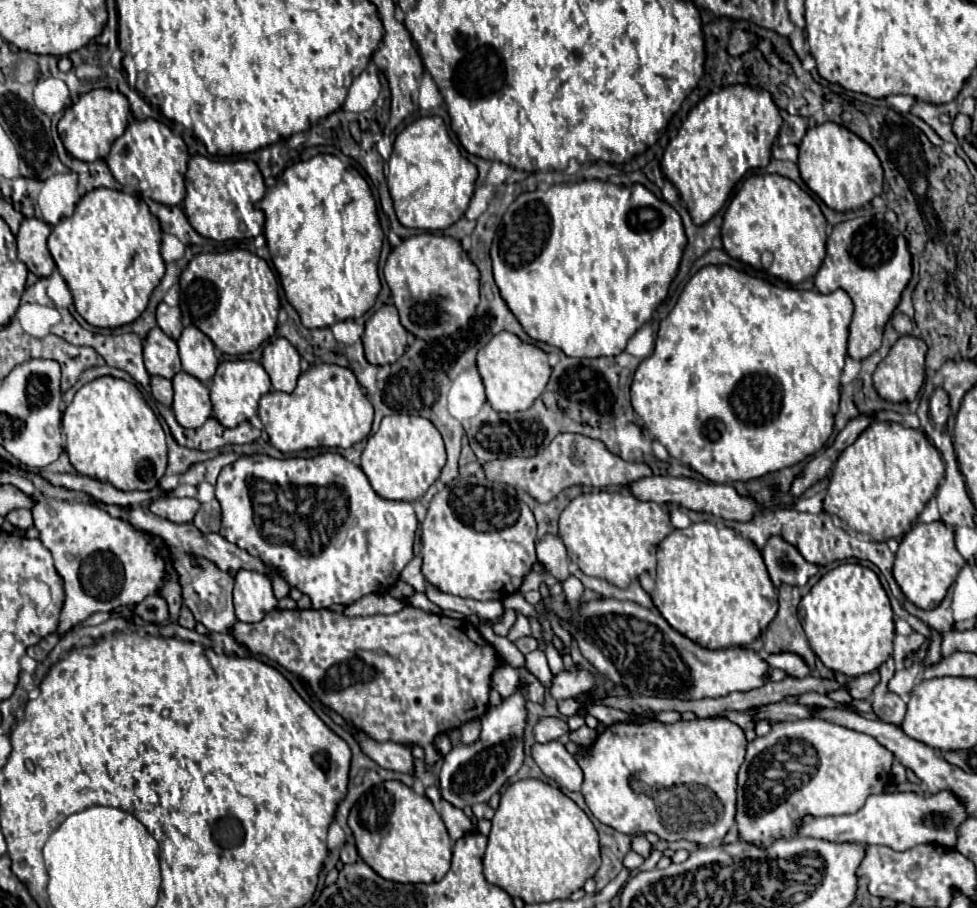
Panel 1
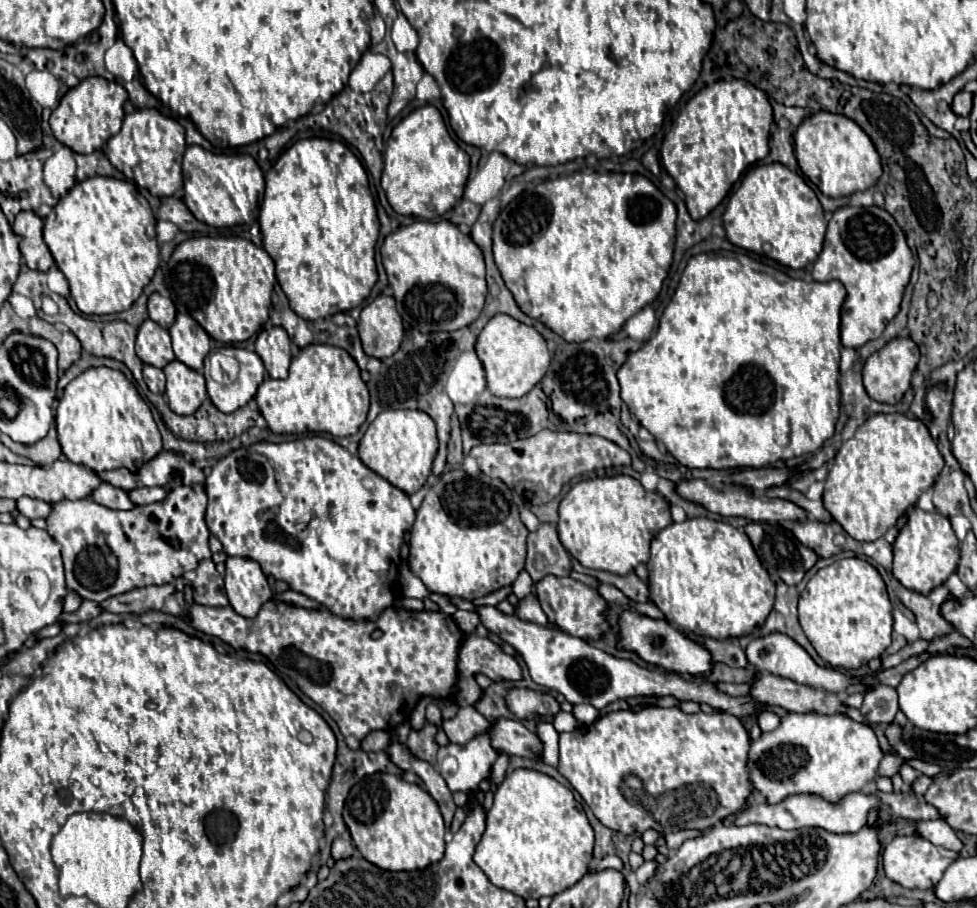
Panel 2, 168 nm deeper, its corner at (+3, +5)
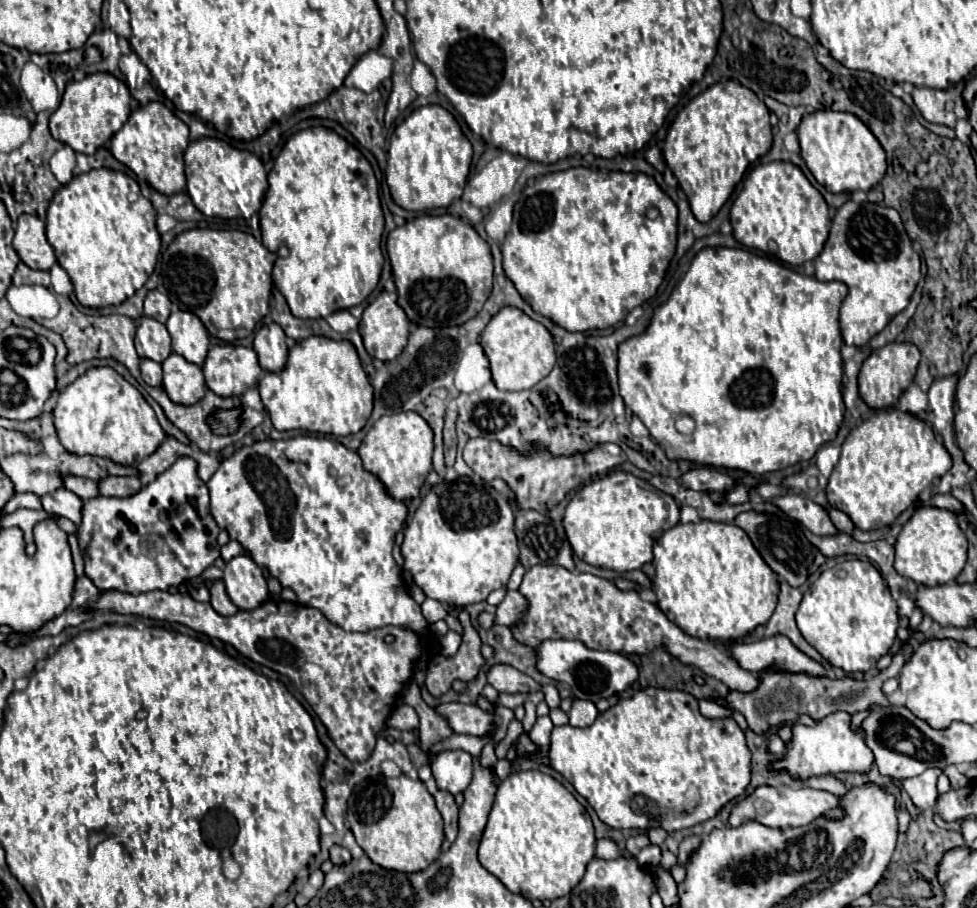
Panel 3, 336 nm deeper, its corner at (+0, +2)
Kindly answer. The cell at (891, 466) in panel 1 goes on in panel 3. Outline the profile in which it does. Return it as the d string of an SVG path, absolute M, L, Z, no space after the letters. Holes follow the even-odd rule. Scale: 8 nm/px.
M899 410L881 412L865 420L861 426L857 426L843 442L841 458L833 468L833 474L829 476L827 500L833 508L845 512L855 524L855 528L863 532L883 528L893 524L903 510L911 508L917 496L925 488L929 488L935 478L941 478L949 468L951 468L951 456L945 450L945 446L935 438L935 432L927 422Z

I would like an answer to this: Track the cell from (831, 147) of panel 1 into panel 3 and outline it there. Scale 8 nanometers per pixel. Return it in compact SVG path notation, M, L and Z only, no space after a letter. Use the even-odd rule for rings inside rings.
M817 110L813 114L803 116L803 120L797 128L797 136L799 136L799 144L801 144L801 158L805 160L807 168L815 176L815 180L827 192L833 192L833 194L853 192L853 190L867 192L873 186L877 186L881 182L881 178L885 176L885 170L887 170L885 150L881 150L881 144L877 142L877 138L873 138L873 134L869 134L869 128L855 114L833 112L833 110Z

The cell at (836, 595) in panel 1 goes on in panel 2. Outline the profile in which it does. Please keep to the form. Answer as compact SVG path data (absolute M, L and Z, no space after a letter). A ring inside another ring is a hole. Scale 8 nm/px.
M858 557L842 559L840 569L824 567L806 583L798 601L798 619L816 653L836 669L858 669L892 643L892 605L886 585L878 569Z

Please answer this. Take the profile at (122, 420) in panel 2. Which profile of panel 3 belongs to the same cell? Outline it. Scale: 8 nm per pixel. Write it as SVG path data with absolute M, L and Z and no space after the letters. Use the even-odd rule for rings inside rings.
M91 368L71 382L61 392L53 416L57 436L67 452L109 458L123 466L135 464L137 458L141 462L141 458L153 454L167 438L141 392L113 368Z

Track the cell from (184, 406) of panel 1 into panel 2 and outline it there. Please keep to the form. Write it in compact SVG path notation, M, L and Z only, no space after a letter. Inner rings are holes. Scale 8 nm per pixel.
M174 359L164 367L168 405L178 415L192 415L206 399L206 385L202 373L186 367Z

